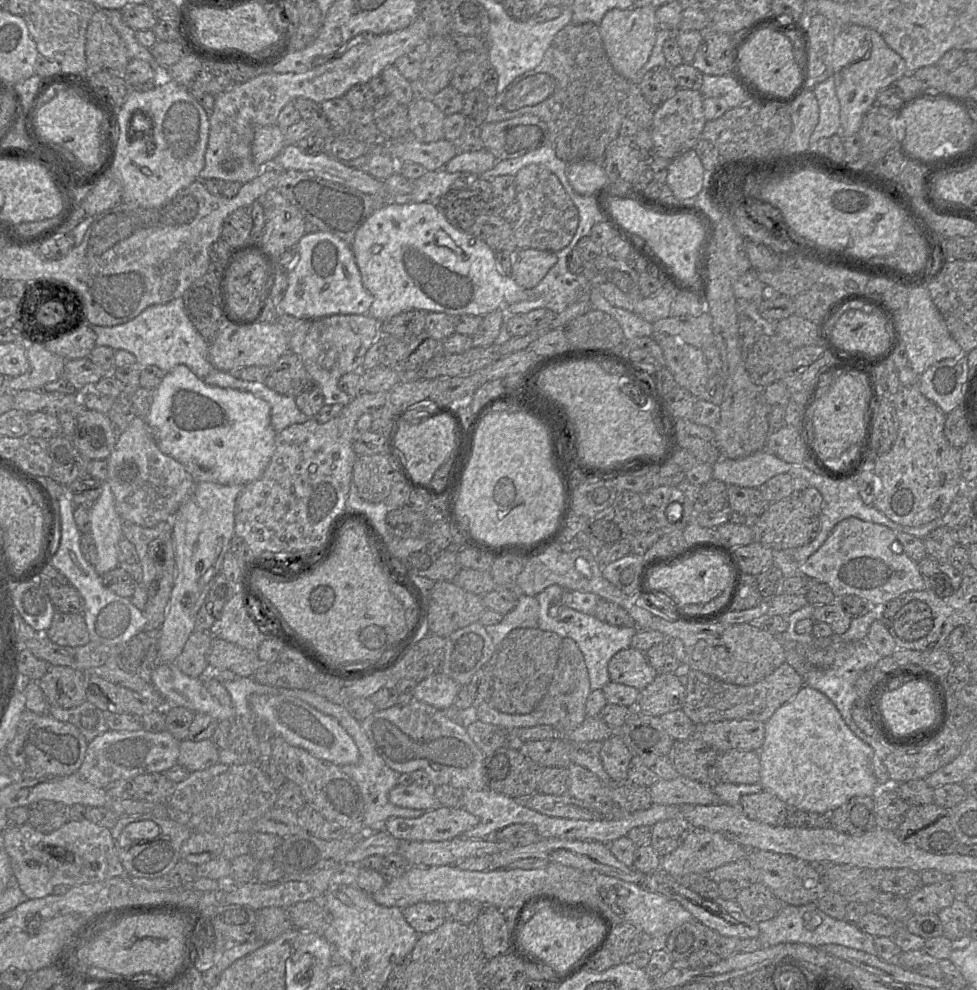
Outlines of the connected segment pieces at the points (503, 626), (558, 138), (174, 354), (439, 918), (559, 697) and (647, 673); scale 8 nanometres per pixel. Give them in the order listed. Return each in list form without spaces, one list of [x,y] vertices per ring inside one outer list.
[[[519,593],[517,605],[511,611],[504,614],[499,623],[485,627],[497,647],[513,629],[538,627],[538,616],[539,603],[536,596]]]
[[[570,23],[555,35],[538,66],[491,99],[485,122],[535,115],[546,123],[551,145],[561,160],[601,161],[609,144],[620,135],[629,91],[630,81],[620,76],[607,58],[599,26]]]
[[[182,297],[166,304],[149,306],[132,320],[120,325],[88,325],[96,334],[96,346],[126,350],[135,356],[139,367],[155,365],[166,374],[177,365],[185,365],[200,379],[204,379],[213,370],[208,360],[209,342],[198,333],[189,320]]]
[[[419,902],[403,908],[403,917],[419,935],[427,934],[446,921],[445,904],[442,902]]]
[[[565,637],[562,638],[560,644],[559,658],[551,683],[533,711],[524,715],[506,714],[492,708],[488,702],[483,702],[477,707],[477,718],[483,723],[495,725],[506,731],[512,728],[550,725],[559,731],[561,735],[568,735],[587,717],[585,708],[590,693],[589,676],[583,654],[573,639]]]
[[[629,646],[618,651],[609,661],[610,681],[632,686],[639,691],[649,685],[658,675],[650,665],[645,652]]]

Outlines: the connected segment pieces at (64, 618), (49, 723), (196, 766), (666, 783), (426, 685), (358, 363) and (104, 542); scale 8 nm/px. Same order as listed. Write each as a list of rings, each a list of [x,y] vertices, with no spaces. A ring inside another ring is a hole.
[[[55,611],[46,636],[62,646],[83,646],[89,643],[90,634],[83,614]]]
[[[25,710],[12,739],[6,745],[6,755],[17,777],[66,776],[78,772],[88,744],[84,735],[73,724],[59,721],[50,714],[36,714]]]
[[[210,739],[180,741],[178,763],[190,772],[207,769],[219,763],[220,749]]]
[[[679,775],[672,780],[659,780],[649,787],[653,804],[714,805],[721,803],[709,785]]]
[[[439,671],[418,682],[413,698],[444,710],[453,706],[460,688],[458,683]]]
[[[280,314],[278,322],[288,337],[289,351],[301,359],[311,382],[319,387],[325,405],[347,405],[351,398],[339,386],[339,379],[350,372],[362,370],[365,353],[379,337],[379,322],[369,314],[332,315],[306,320]]]
[[[104,481],[102,492],[89,509],[91,534],[96,548],[95,570],[98,574],[118,566],[118,543],[123,537],[124,521],[115,507],[115,499],[108,482]]]

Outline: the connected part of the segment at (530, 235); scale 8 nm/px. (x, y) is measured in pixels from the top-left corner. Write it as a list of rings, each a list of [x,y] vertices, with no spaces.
[[[530,164],[515,175],[515,187],[520,212],[513,223],[513,247],[552,252],[566,247],[576,234],[579,213],[558,177],[544,166]]]

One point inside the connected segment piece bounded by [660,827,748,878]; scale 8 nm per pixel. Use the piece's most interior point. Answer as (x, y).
(701, 850)

